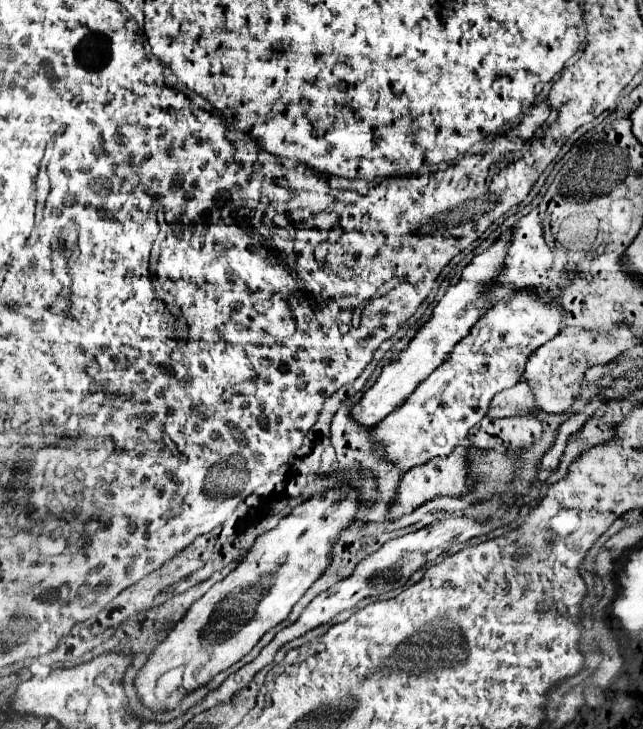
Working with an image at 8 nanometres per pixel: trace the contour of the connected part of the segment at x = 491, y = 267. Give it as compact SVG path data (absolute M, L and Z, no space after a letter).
M514 229L502 233L494 245L490 245L484 253L476 255L472 259L472 263L468 267L464 267L458 285L448 287L446 295L434 307L430 321L420 327L420 331L410 341L410 345L400 353L398 363L394 361L394 363L386 365L382 375L374 383L374 387L370 387L364 393L364 397L360 399L360 403L350 411L358 423L362 423L364 427L374 427L390 411L398 409L408 399L408 395L416 389L416 385L420 381L424 381L438 365L442 365L446 361L446 355L454 349L454 345L470 333L470 327L474 327L474 323L486 313L486 299L490 299L494 293L494 287L486 287L486 283L490 279L494 279L494 275L498 275L498 271L502 271L506 247L510 247L510 233L514 233Z

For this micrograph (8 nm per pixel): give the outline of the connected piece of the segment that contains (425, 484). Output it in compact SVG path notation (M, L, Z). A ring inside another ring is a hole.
M456 447L450 455L442 455L438 459L430 459L430 463L422 463L418 467L412 467L398 485L398 495L390 505L390 519L398 519L422 503L434 499L436 495L460 495L468 491L468 479L466 479L466 451L464 447Z

